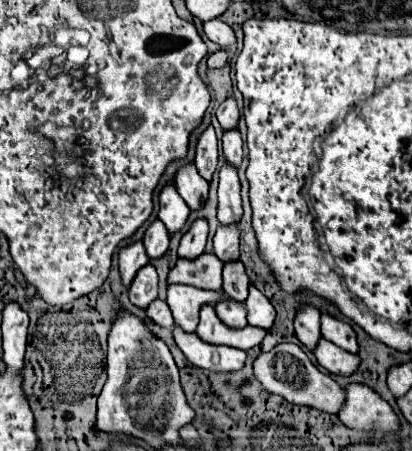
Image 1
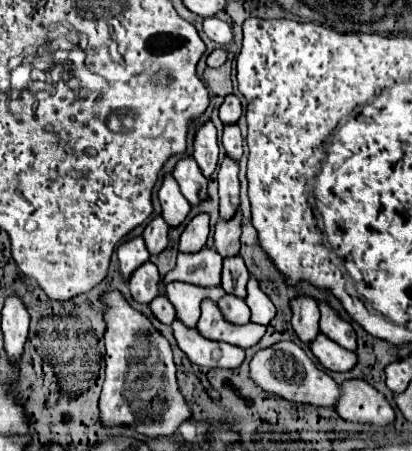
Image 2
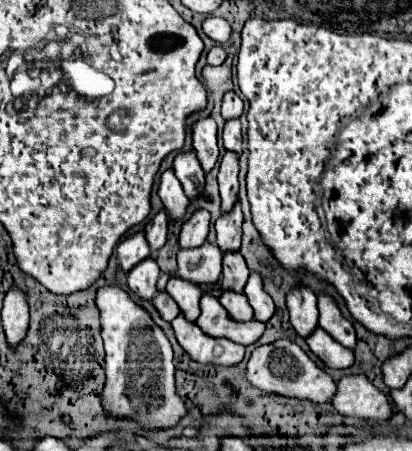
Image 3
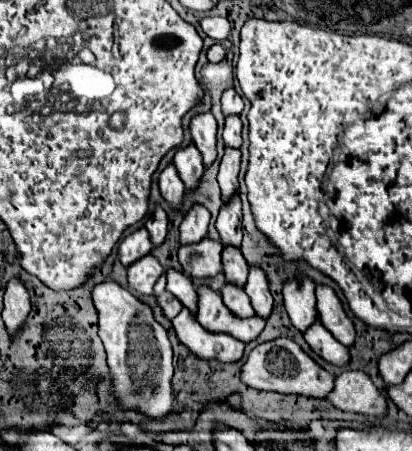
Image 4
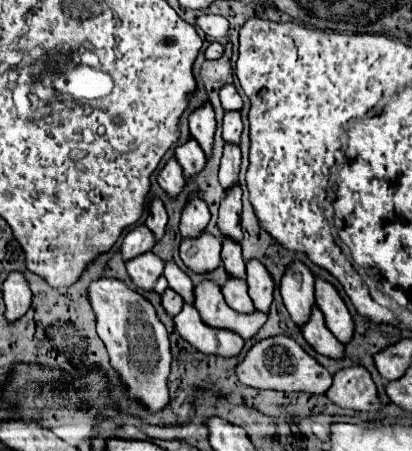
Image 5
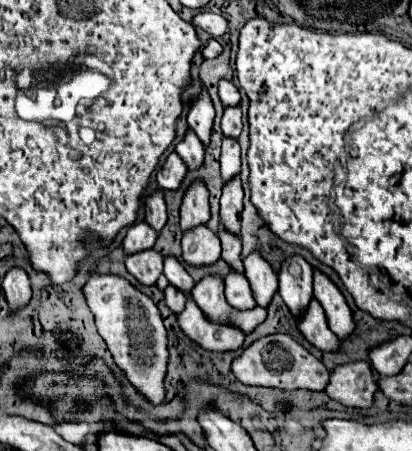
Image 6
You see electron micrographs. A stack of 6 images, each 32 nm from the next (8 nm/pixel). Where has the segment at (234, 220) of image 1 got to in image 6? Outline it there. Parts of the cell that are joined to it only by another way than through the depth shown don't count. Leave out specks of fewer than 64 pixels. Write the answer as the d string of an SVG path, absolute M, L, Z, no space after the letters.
M232 138L222 140L222 156L220 156L220 174L226 184L240 172L240 144Z

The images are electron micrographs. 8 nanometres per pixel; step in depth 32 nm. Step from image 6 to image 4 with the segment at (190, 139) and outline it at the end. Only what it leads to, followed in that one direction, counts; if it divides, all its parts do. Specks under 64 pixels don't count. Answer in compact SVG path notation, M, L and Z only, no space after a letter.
M192 144L188 148L178 148L174 156L174 164L176 164L176 170L180 172L180 180L184 182L184 188L194 190L200 184L200 178L204 174L198 148Z

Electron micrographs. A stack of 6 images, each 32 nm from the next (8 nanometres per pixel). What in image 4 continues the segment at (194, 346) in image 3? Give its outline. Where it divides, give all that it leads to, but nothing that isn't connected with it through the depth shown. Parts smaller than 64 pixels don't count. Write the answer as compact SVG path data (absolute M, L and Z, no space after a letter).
M182 310L172 320L178 340L200 360L216 360L222 364L238 362L244 354L244 344L228 334L206 332L188 310Z

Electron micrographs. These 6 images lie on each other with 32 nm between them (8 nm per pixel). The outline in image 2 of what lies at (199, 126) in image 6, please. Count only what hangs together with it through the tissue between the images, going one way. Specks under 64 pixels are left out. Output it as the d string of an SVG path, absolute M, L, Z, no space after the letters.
M206 122L194 140L194 160L198 162L200 172L210 178L216 170L218 162L218 144L216 144L216 128L212 122Z

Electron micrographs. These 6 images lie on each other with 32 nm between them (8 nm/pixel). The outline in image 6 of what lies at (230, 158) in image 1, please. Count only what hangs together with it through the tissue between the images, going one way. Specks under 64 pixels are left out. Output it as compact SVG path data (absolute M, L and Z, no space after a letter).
M226 108L224 116L222 116L222 132L226 138L234 138L238 140L240 132L242 132L242 112L240 108Z

